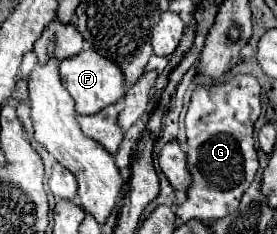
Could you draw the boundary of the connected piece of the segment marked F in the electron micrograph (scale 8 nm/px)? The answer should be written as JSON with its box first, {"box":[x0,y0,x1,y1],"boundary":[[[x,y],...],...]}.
{"box":[60,50,126,114],"boundary":[[[82,50],[80,54],[62,60],[60,76],[64,88],[70,92],[70,96],[76,102],[78,114],[96,114],[106,106],[122,100],[122,96],[126,94],[124,72],[120,70],[120,66],[116,66],[116,62],[108,62],[108,58],[96,54],[96,50]]]}

